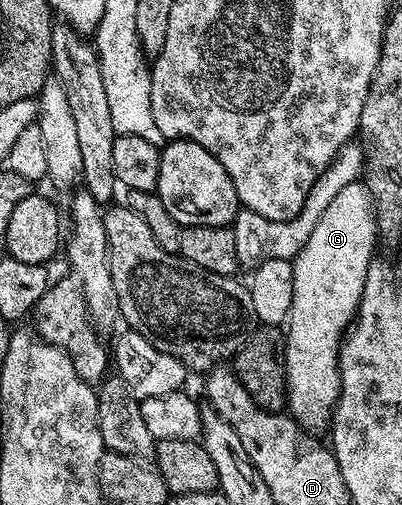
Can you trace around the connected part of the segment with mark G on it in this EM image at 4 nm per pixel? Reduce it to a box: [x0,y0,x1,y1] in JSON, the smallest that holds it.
[284,180,378,431]

